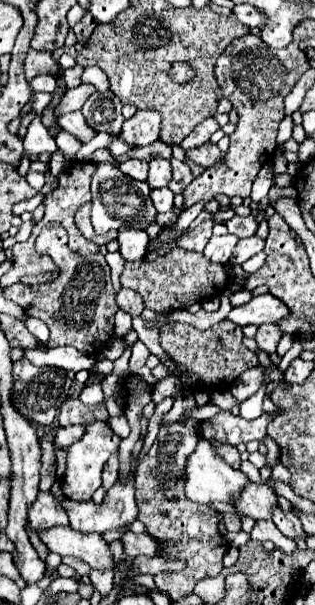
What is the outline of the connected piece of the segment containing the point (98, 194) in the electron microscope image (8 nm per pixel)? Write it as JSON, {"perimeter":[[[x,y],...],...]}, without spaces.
{"perimeter":[[[93,161],[93,165],[95,165],[95,173],[91,177],[91,193],[93,193],[91,223],[97,233],[107,233],[111,229],[119,229],[121,225],[145,229],[151,221],[155,221],[157,211],[149,199],[151,189],[143,181],[135,181],[135,179],[123,175],[119,171],[119,167],[113,165],[111,161],[105,161],[105,163]]]}

